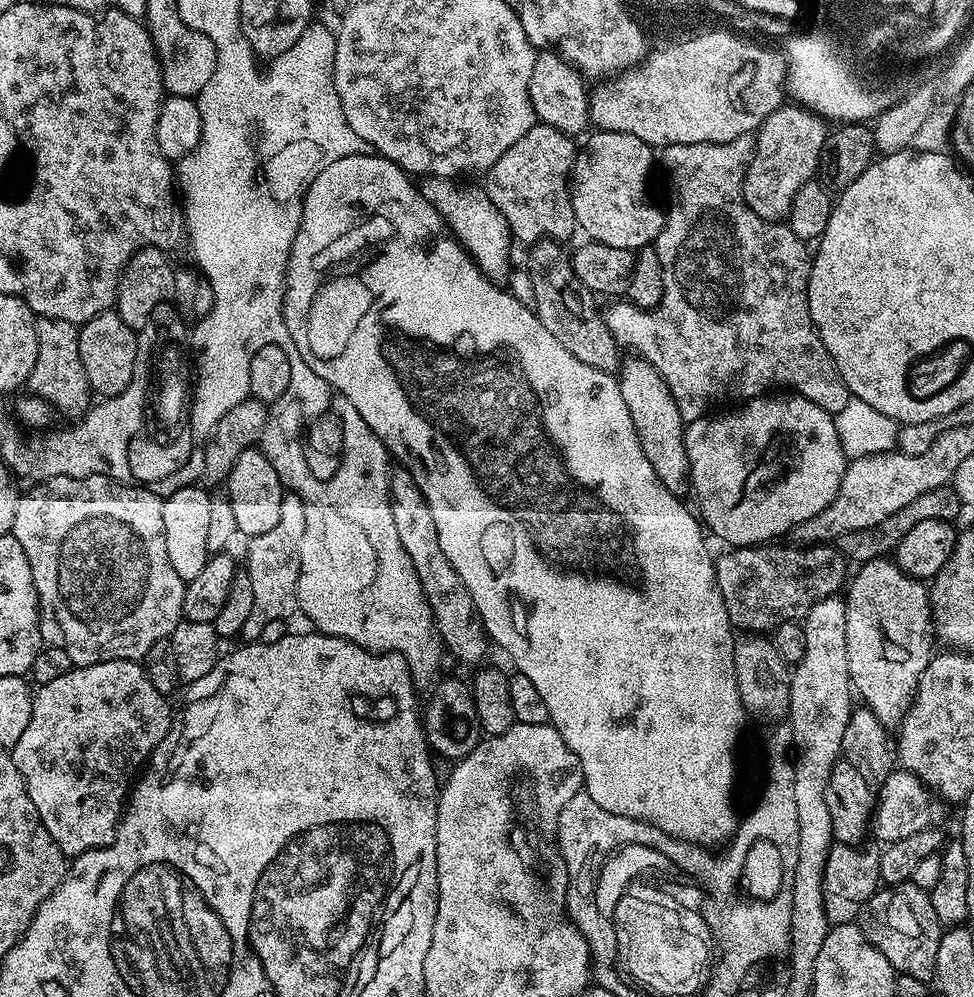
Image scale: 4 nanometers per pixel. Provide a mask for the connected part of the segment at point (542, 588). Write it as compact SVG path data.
M366 152L338 158L338 162L330 162L330 166L326 166L326 170L322 170L322 174L314 178L308 193L304 195L302 218L298 226L298 234L294 238L294 246L290 250L288 277L284 287L285 322L291 337L294 338L298 352L305 360L306 366L317 376L324 378L332 390L350 398L350 402L354 402L354 407L357 408L358 414L362 414L366 426L370 426L372 433L388 447L389 457L412 475L418 490L426 498L426 506L430 506L434 526L438 526L438 542L442 546L442 551L446 554L450 566L454 566L458 578L466 582L466 590L470 590L470 598L476 608L479 623L483 624L489 641L495 647L497 644L512 659L511 667L517 672L526 674L526 678L534 682L538 694L542 694L552 727L558 730L558 734L562 734L566 746L570 746L570 750L578 758L584 775L583 791L588 792L590 798L594 798L594 802L602 806L602 810L610 814L629 816L632 820L650 822L658 826L658 830L679 840L691 842L697 846L728 840L738 825L736 808L732 805L732 791L736 788L736 751L740 748L740 731L744 728L746 711L739 696L738 682L735 680L734 656L737 641L734 637L732 638L734 627L727 617L726 606L723 605L722 594L719 593L718 582L715 580L713 557L711 555L708 557L708 548L704 545L705 529L694 515L693 509L691 507L688 509L681 497L670 494L670 490L666 490L666 486L662 486L656 479L650 462L646 462L646 454L642 454L640 449L640 439L636 437L636 427L630 418L630 410L626 410L626 402L622 402L617 377L602 370L594 370L594 366L586 366L586 362L578 362L578 358L574 358L574 354L570 354L570 350L566 350L566 346L562 346L558 338L554 338L554 334L550 334L550 330L546 330L546 326L540 324L533 309L522 306L522 302L518 302L518 298L514 298L512 292L505 290L497 281L483 276L472 255L448 231L444 219L430 206L430 202L426 202L426 198L420 193L414 180L412 184L412 180L413 177L409 173L387 160L385 156Z

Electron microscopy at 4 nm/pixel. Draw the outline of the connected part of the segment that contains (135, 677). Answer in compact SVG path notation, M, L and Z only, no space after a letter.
M135 660L74 666L62 674L62 678L54 678L54 682L46 682L35 689L30 726L26 726L22 738L10 749L10 755L22 774L42 826L46 826L50 838L58 842L65 856L75 858L114 842L138 773L174 723L174 708L172 712L168 703L169 697L154 690L154 682L150 682L143 663Z

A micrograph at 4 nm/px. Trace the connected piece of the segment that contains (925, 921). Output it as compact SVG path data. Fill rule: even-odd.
M914 883L890 884L859 905L858 923L866 938L890 962L897 974L931 981L936 974L942 925L934 914L932 897Z

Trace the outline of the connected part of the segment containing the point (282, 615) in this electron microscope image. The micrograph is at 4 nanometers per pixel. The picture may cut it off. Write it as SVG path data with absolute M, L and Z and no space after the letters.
M288 494L282 502L278 523L266 530L266 534L258 534L247 541L246 571L250 578L250 586L254 586L254 610L250 610L250 618L246 618L246 626L242 633L245 641L259 641L262 626L275 620L287 621L288 615L297 611L296 587L300 573L302 534L306 534L306 506L300 495Z

